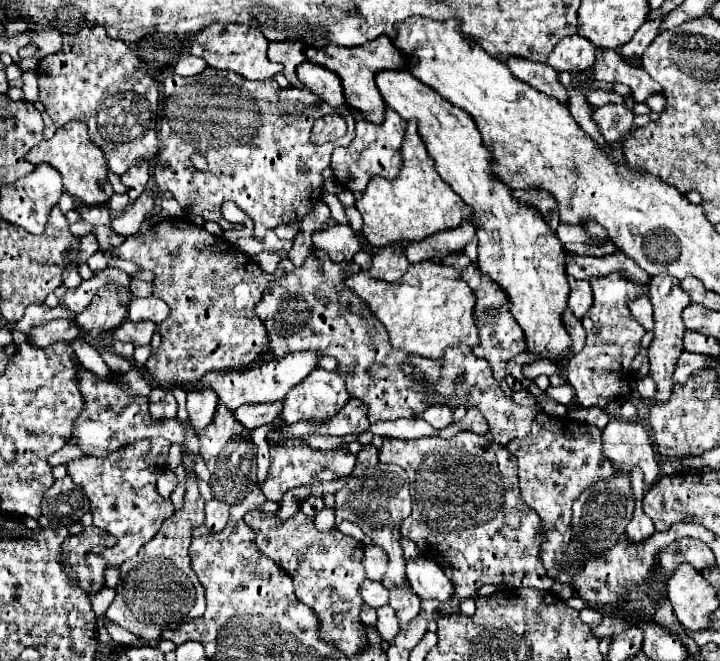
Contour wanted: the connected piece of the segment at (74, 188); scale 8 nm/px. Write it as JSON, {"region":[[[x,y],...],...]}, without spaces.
{"region":[[[68,122],[60,126],[52,138],[30,150],[26,154],[26,160],[32,164],[50,164],[52,168],[56,168],[62,174],[64,190],[84,204],[106,204],[114,194],[112,186],[106,184],[108,166],[104,164],[104,154],[100,152],[100,148],[96,148],[96,144],[90,142],[88,132],[80,122]]]}

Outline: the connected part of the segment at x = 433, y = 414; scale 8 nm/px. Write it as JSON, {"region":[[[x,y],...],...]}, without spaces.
{"region":[[[438,404],[438,406],[426,408],[422,412],[422,418],[434,428],[446,428],[452,424],[452,414],[454,414],[454,410],[448,404]]]}

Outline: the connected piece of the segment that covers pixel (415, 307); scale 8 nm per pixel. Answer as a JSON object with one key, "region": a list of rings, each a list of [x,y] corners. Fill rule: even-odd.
{"region":[[[418,262],[410,264],[402,282],[382,282],[358,272],[346,278],[346,286],[368,302],[374,316],[384,324],[394,348],[424,358],[442,358],[448,346],[476,346],[480,342],[474,322],[476,296],[452,266]]]}

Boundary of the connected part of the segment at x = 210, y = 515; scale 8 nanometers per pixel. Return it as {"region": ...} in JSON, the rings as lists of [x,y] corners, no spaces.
{"region":[[[220,500],[206,502],[206,528],[210,532],[222,532],[230,520],[230,506]]]}

